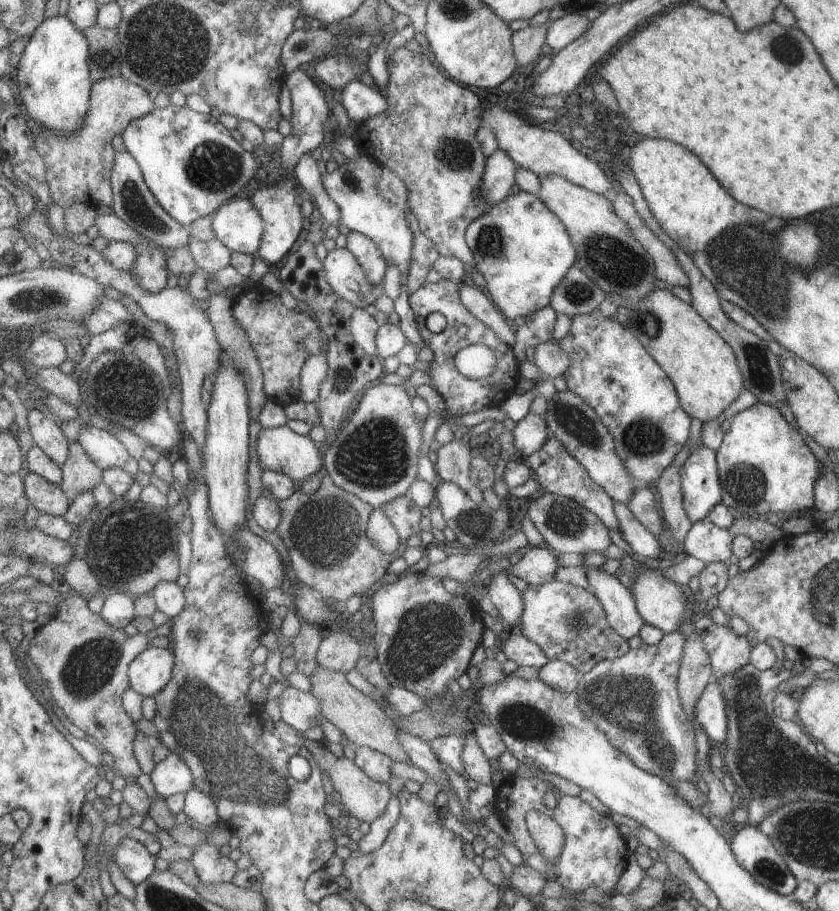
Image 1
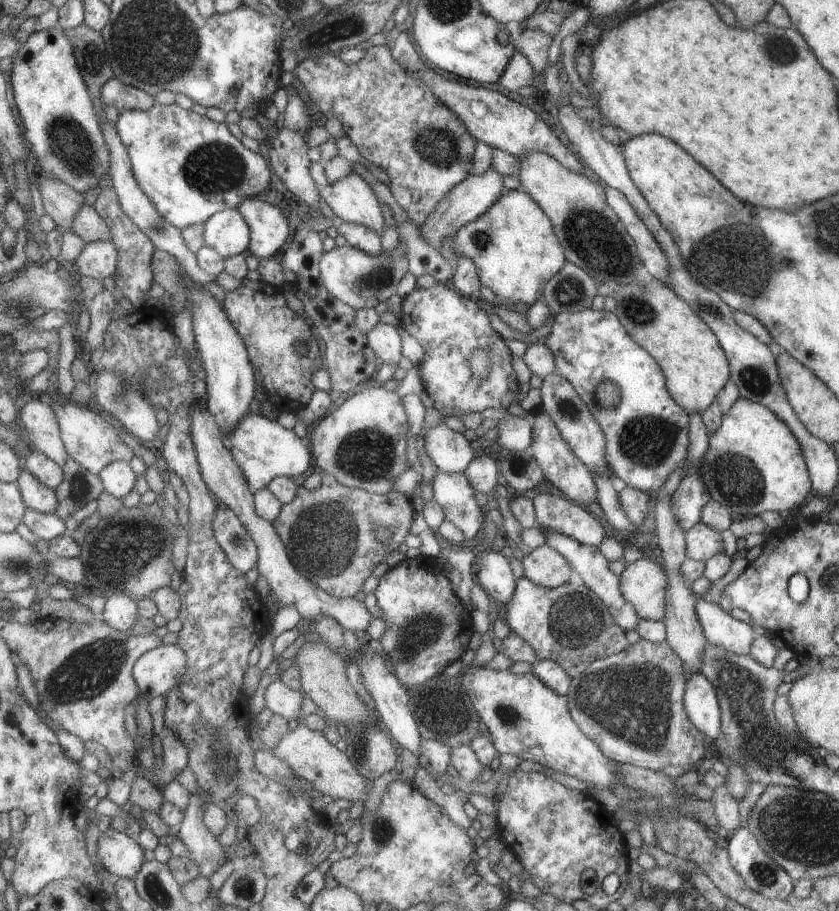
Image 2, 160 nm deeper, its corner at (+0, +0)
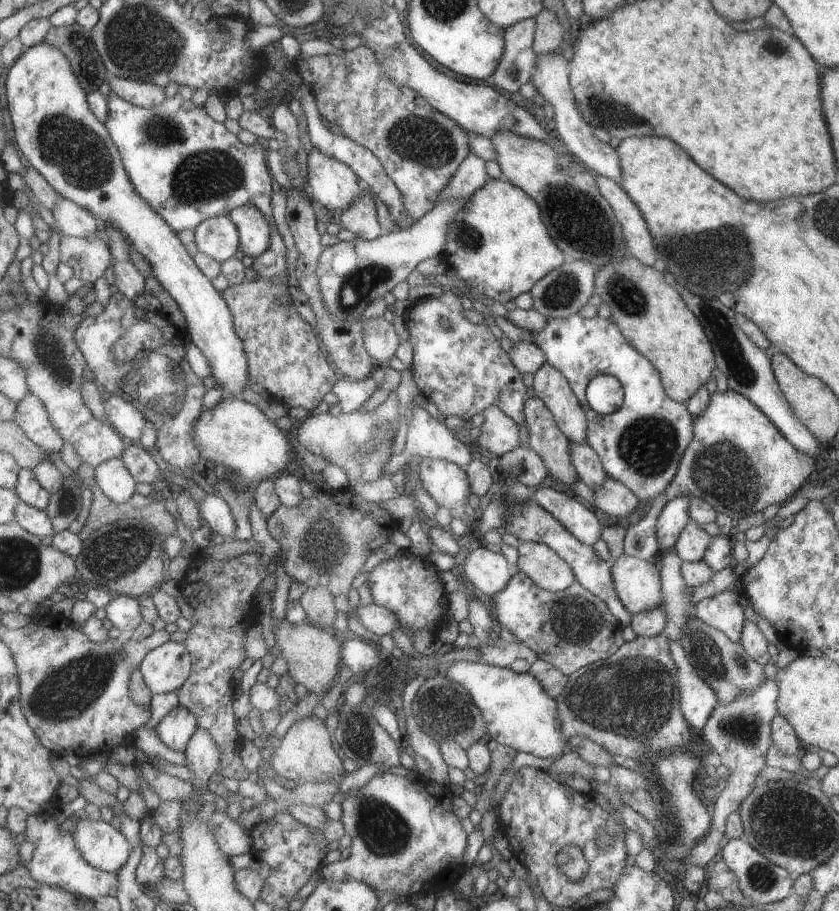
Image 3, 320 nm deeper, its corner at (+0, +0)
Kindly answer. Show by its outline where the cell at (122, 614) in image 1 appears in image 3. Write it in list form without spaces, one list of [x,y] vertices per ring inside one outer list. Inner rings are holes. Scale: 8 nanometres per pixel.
[[[114,594],[109,604],[103,606],[106,623],[123,631],[133,631],[141,622],[137,598]]]

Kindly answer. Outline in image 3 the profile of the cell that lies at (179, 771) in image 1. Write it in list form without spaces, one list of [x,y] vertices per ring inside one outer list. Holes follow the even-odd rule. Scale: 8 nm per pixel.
[[[178,705],[171,708],[154,728],[155,733],[161,743],[167,746],[167,749],[175,752],[184,752],[187,740],[193,736],[196,730],[195,716]]]

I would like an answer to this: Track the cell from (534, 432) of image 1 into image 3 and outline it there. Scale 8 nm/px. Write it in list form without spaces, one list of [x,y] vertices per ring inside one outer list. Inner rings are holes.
[[[495,406],[485,408],[482,413],[484,420],[477,438],[477,444],[481,448],[499,457],[521,447],[518,436],[519,426],[509,416],[503,414]]]

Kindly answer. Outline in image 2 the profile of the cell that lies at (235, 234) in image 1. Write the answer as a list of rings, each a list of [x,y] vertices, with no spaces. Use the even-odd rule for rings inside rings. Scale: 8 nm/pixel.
[[[236,208],[212,214],[203,226],[203,244],[212,248],[222,258],[245,252],[249,227]]]

